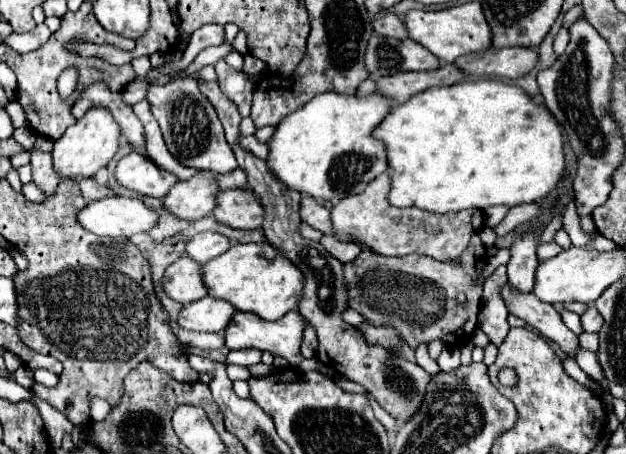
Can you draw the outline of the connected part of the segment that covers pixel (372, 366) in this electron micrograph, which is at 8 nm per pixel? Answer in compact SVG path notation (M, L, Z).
M196 79L196 81L200 85L200 91L212 101L212 105L218 113L218 119L226 131L226 139L236 155L236 161L246 171L248 185L254 189L254 193L264 203L266 219L264 219L262 227L264 227L266 239L270 241L270 245L276 245L290 261L296 261L300 271L306 275L306 293L304 293L304 301L300 301L300 305L298 305L298 311L316 329L316 335L318 335L316 355L318 355L318 359L332 365L346 379L350 379L358 385L364 385L374 395L374 399L378 401L378 405L384 411L388 411L396 421L406 423L420 409L424 395L426 395L426 385L430 383L432 377L420 365L410 363L410 361L390 353L382 345L368 345L362 331L348 325L342 319L342 313L350 307L344 271L342 271L344 263L340 263L336 257L332 257L318 241L310 241L300 235L298 217L300 217L302 193L284 187L284 183L280 183L274 177L274 173L270 171L266 159L260 159L260 157L252 155L250 151L246 151L244 147L240 147L238 141L242 137L240 135L240 119L242 117L238 113L238 107L220 91L218 83L216 81L202 81L202 79Z

